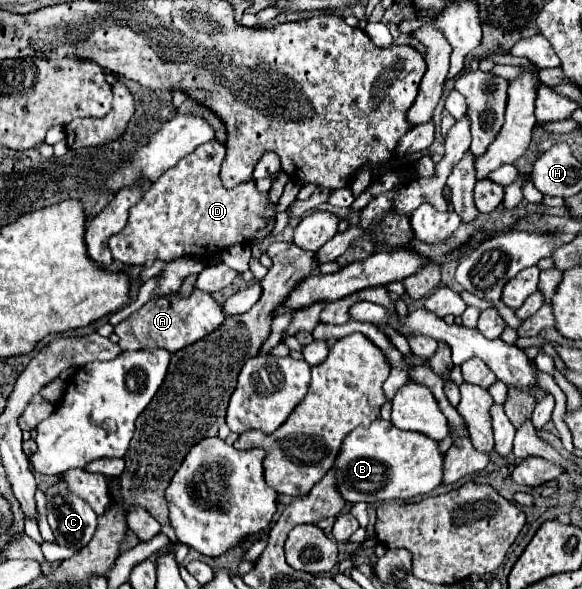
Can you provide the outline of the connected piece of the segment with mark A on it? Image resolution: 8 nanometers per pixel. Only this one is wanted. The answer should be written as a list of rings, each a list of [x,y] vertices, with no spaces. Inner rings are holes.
[[[194,289],[194,293],[186,299],[182,299],[178,293],[172,293],[172,295],[146,303],[140,311],[132,313],[128,319],[118,323],[114,333],[120,337],[122,351],[160,347],[160,349],[168,349],[170,353],[176,353],[182,347],[188,347],[204,339],[214,329],[218,329],[222,323],[224,323],[224,313],[222,313],[220,303],[216,303],[210,293]]]

